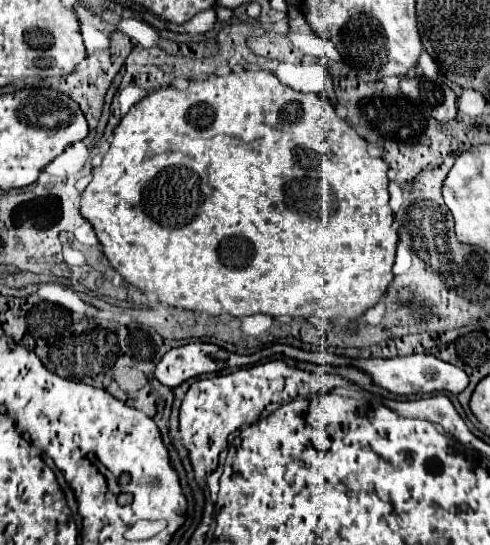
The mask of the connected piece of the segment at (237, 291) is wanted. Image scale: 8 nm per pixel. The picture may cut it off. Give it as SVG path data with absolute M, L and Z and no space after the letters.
M231 72L229 76L209 76L207 80L193 80L187 90L175 86L157 88L137 102L119 122L109 152L101 166L93 170L93 180L81 194L81 214L87 218L105 250L109 264L137 286L141 292L157 294L163 304L207 312L211 316L231 314L237 318L251 314L279 316L317 316L319 320L347 318L357 320L365 310L375 306L393 280L391 266L395 262L397 232L393 230L393 210L387 192L387 164L367 152L367 142L341 120L331 106L317 94L303 94L281 84L271 72Z

